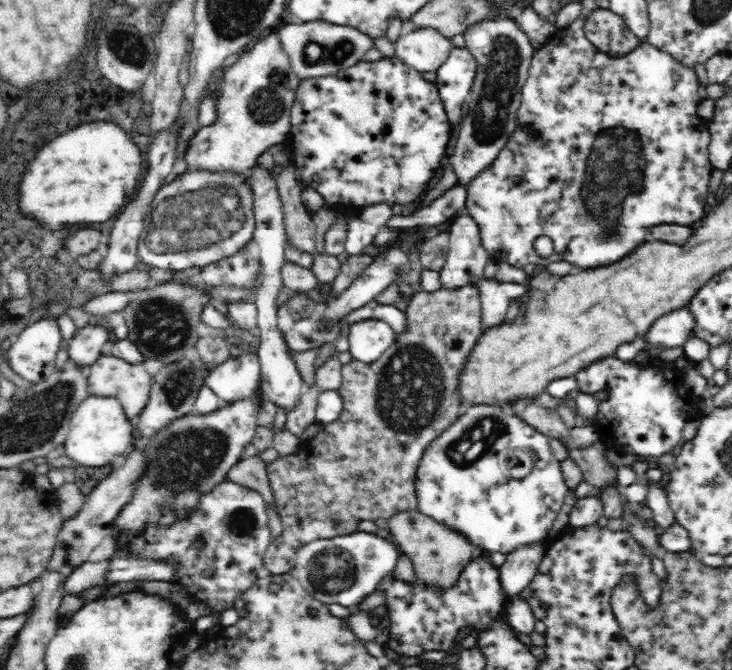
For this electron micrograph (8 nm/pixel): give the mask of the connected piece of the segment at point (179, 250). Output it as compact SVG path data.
M206 170L188 171L183 175L177 177L173 182L162 187L155 196L155 199L151 202L151 208L147 212L144 233L141 235L138 244L138 256L142 265L150 265L156 268L163 268L164 270L186 270L191 266L205 267L210 263L217 263L222 258L230 255L234 255L236 252L241 251L248 244L254 242L254 232L256 232L255 214L254 214L254 203L253 194L248 183L249 172L234 173L234 172L210 172Z

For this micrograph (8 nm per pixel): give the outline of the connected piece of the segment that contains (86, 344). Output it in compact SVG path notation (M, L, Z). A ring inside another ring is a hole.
M88 324L77 330L73 338L65 343L69 360L86 368L94 364L101 356L102 346L110 340L109 332L106 324Z

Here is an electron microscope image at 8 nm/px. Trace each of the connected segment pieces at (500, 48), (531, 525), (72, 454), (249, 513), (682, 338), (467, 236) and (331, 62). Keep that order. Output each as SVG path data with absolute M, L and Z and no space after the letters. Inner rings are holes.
M503 15L468 26L462 37L464 46L476 59L477 73L468 98L469 111L460 125L454 152L448 154L448 166L458 174L458 184L468 186L475 177L487 174L498 153L508 143L510 134L517 130L522 87L536 48L515 19Z
M474 404L441 435L429 442L415 474L415 494L418 510L439 524L470 538L473 546L482 546L484 552L509 553L521 546L532 545L549 537L553 522L561 512L567 487L561 462L553 455L550 438L524 422L502 404ZM514 450L524 450L532 458L532 472L524 478L510 476L510 456Z
M91 394L72 413L69 433L64 441L65 453L76 465L106 466L114 456L128 455L132 451L132 425L120 401L114 397Z
M224 481L218 483L207 495L199 499L199 506L186 516L180 517L172 524L150 523L131 542L125 542L124 534L115 536L116 548L124 556L148 558L151 561L167 561L178 568L178 580L186 586L188 593L209 606L212 612L221 615L222 612L235 607L259 579L258 572L262 570L264 554L274 538L270 534L267 502L263 496L238 483Z
M687 305L661 316L642 339L662 348L683 348L694 337L695 318Z
M461 213L446 226L449 232L449 250L440 273L442 289L475 286L484 278L488 254L482 247L478 223L468 214Z
M290 20L275 29L280 37L281 47L289 56L291 69L301 79L334 75L343 68L358 64L365 58L366 52L374 48L373 38L352 26Z

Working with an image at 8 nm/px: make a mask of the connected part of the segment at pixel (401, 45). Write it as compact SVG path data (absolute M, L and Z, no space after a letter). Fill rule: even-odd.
M407 28L395 41L395 55L418 72L436 72L453 49L451 39L434 28Z

